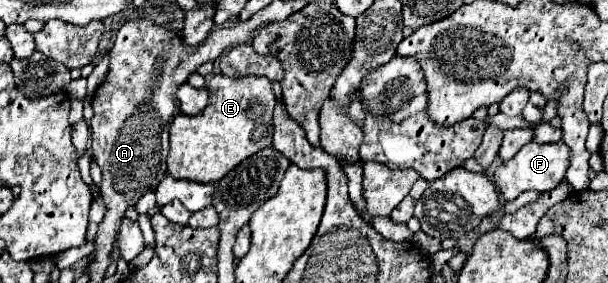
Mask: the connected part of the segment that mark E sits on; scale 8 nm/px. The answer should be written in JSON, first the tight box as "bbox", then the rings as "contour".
{"bbox":[168,74,276,182],"contour":[[[216,74],[208,78],[206,88],[210,92],[210,104],[196,116],[178,114],[170,124],[168,172],[174,178],[216,182],[248,156],[272,146],[276,98],[266,76],[228,78]]]}

